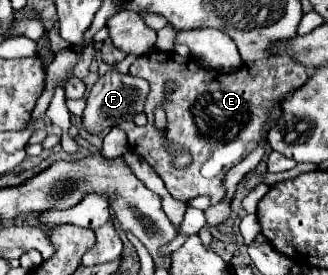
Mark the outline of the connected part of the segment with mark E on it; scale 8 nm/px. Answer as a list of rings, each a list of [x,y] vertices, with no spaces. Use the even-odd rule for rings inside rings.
[[[152,51],[144,57],[138,57],[130,65],[130,75],[142,77],[150,83],[150,93],[146,101],[148,123],[136,127],[132,121],[122,123],[120,129],[128,135],[128,145],[140,157],[144,157],[156,175],[164,181],[170,195],[178,201],[190,201],[198,195],[210,195],[212,205],[216,205],[224,195],[224,177],[226,171],[238,165],[250,149],[256,149],[266,133],[266,123],[270,119],[270,109],[280,97],[288,95],[292,89],[298,89],[306,83],[308,73],[294,55],[276,55],[252,65],[242,65],[238,71],[222,73],[212,69],[198,67],[192,59],[180,57],[174,51]],[[176,81],[176,91],[164,97],[164,83]],[[158,105],[166,107],[168,129],[166,133],[154,127],[154,109]],[[174,141],[192,153],[192,165],[186,169],[174,169],[172,155],[166,149],[166,143]]]

